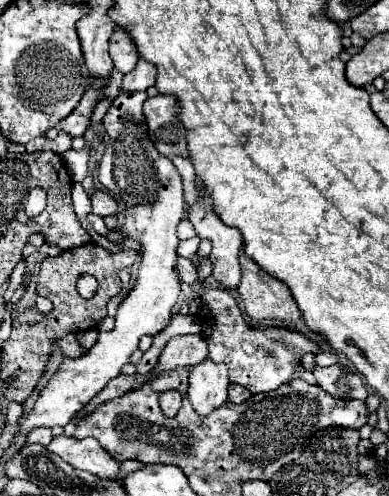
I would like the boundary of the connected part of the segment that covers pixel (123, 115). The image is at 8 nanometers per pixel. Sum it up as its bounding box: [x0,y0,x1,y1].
[20,92,186,432]

